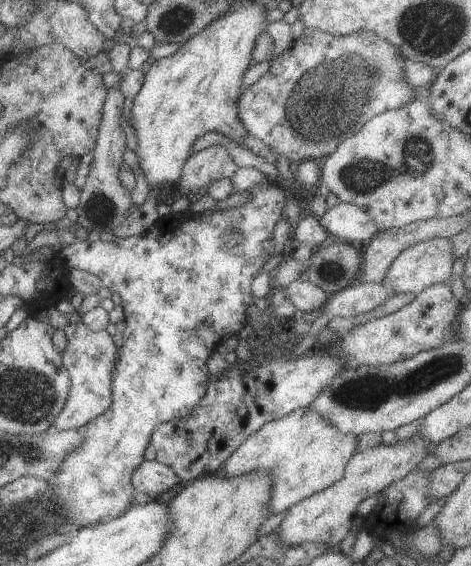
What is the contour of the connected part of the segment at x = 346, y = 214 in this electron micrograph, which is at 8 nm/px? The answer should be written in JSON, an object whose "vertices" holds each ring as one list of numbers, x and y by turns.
{"vertices":[[344,202,329,208,319,223,331,238,349,243,371,240,381,231,363,209]]}

